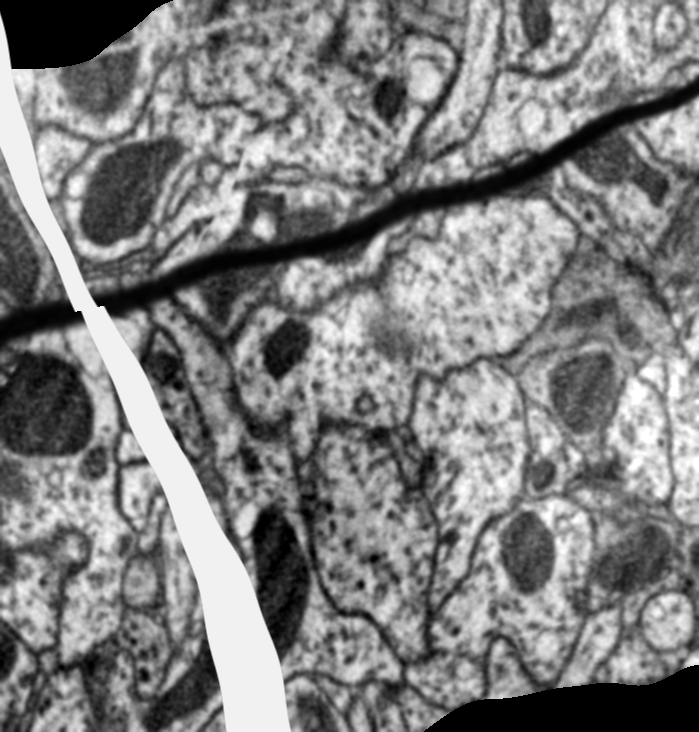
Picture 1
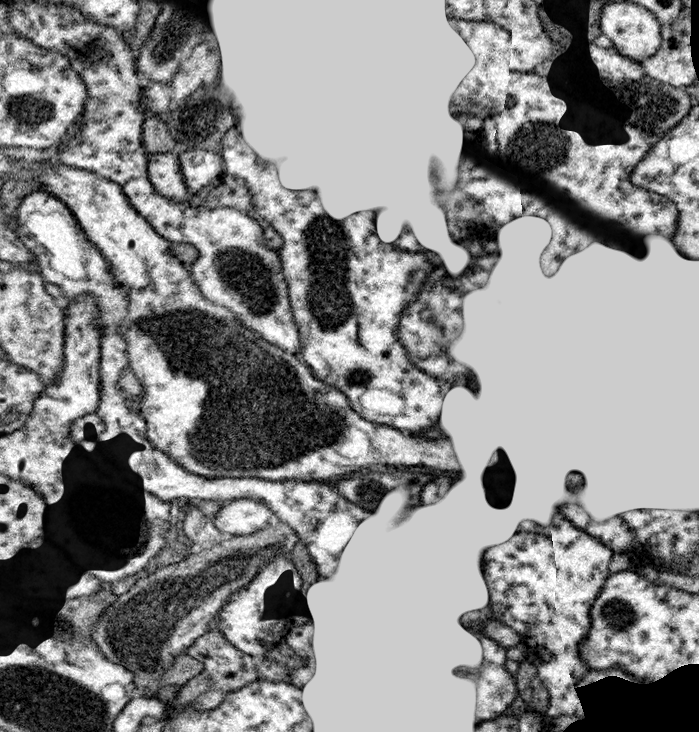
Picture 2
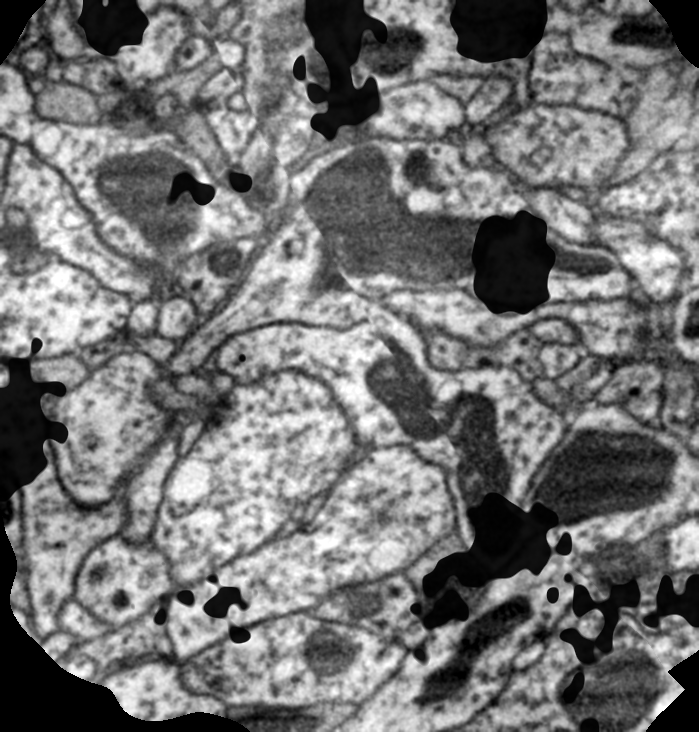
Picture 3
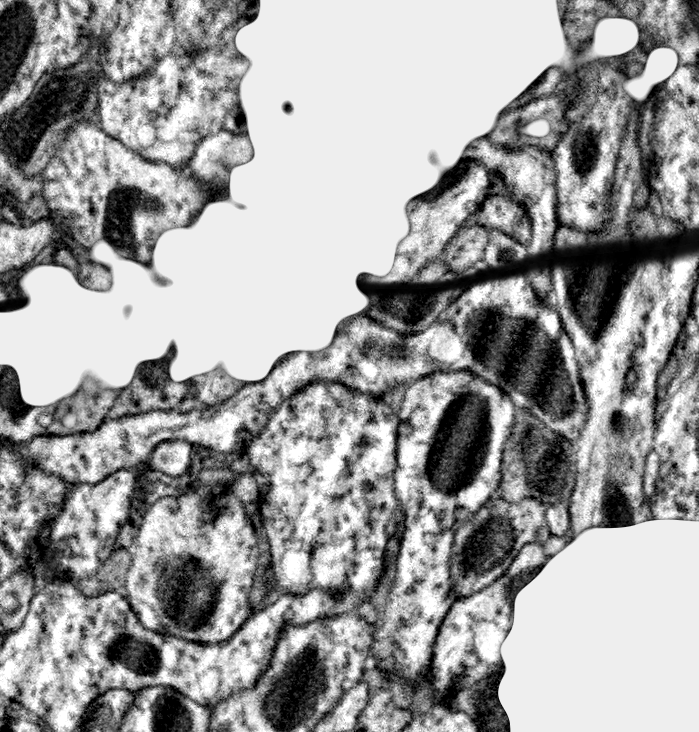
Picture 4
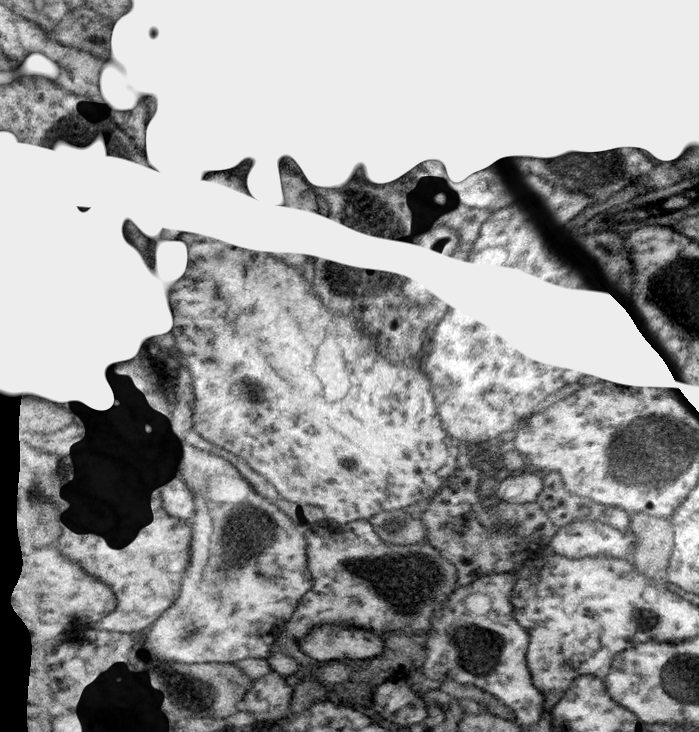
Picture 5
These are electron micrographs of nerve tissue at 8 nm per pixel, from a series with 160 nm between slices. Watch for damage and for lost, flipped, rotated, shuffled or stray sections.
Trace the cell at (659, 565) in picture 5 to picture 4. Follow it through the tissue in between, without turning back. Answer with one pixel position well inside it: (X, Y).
(111, 574)

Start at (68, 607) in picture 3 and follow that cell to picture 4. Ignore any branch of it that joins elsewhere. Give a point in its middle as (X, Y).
(344, 719)

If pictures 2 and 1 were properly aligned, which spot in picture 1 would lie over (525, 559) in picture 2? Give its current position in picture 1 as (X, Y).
(77, 555)

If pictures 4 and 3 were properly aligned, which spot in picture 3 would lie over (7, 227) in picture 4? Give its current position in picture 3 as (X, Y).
(209, 1)

